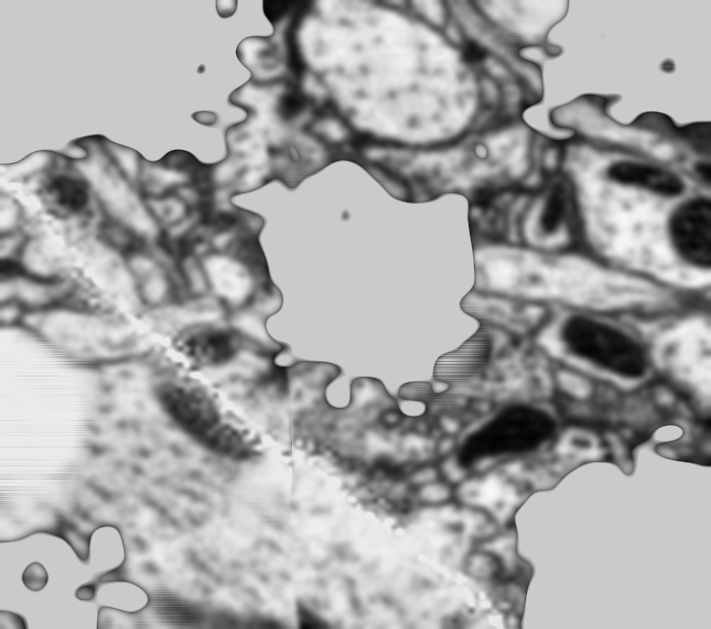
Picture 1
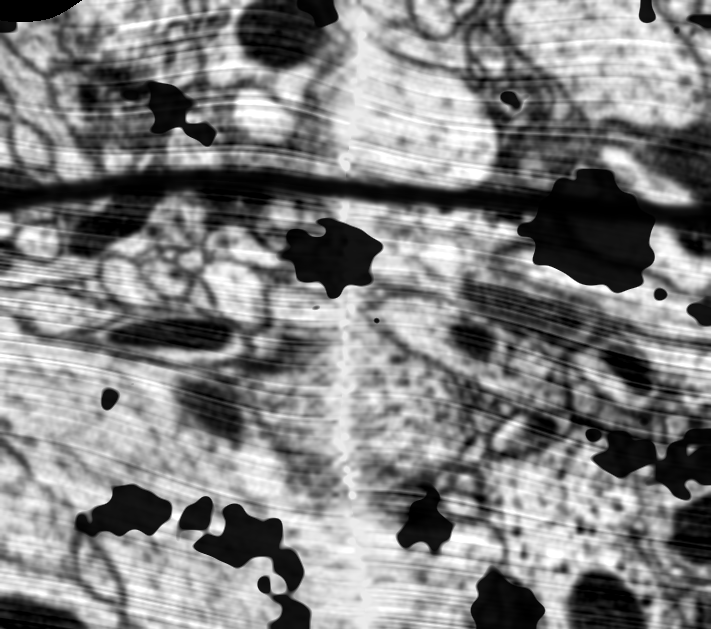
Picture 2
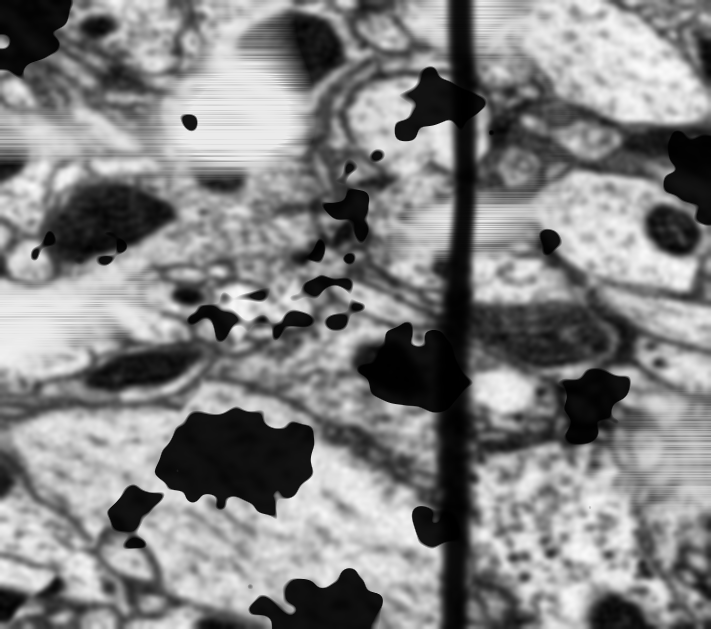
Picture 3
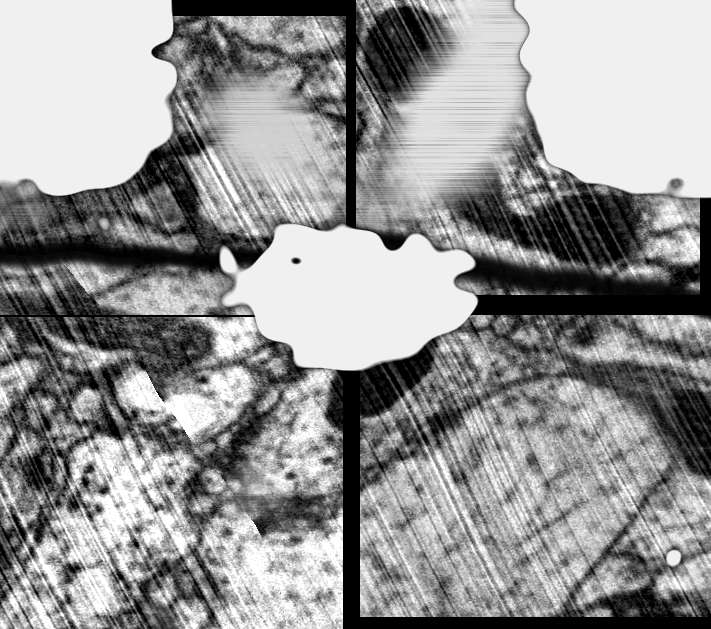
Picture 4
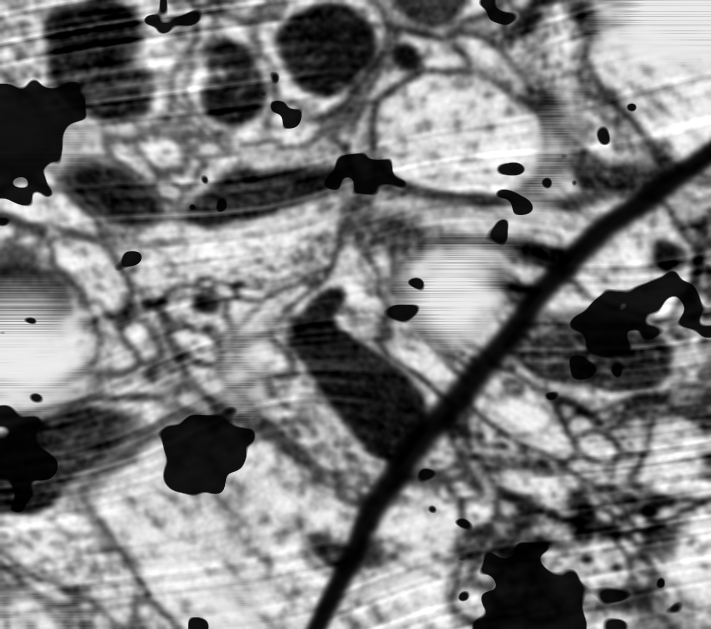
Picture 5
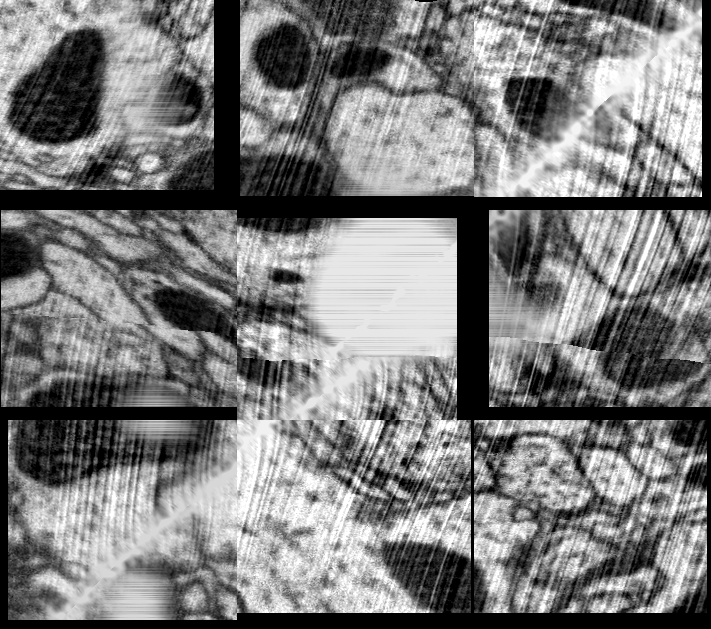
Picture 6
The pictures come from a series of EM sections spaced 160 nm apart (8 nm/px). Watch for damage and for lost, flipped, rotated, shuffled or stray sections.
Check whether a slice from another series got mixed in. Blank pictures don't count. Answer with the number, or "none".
none

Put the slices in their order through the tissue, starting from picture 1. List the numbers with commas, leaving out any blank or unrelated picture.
1, 2, 3, 4, 5, 6

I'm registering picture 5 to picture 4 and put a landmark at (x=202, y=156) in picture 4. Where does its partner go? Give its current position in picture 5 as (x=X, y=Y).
(x=528, y=110)

